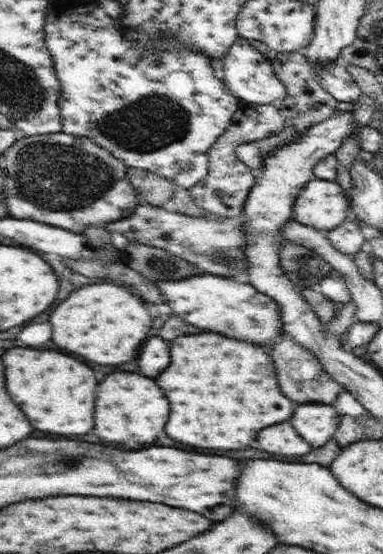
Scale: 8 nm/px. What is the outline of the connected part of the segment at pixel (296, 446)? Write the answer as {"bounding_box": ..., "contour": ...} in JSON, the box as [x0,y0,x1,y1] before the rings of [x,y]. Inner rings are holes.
{"bounding_box":[258,422,310,456],"contour":[[[290,422],[274,424],[270,428],[264,428],[258,436],[260,448],[272,454],[284,454],[284,456],[304,456],[310,452],[310,446],[298,436],[298,432],[292,428]]]}

